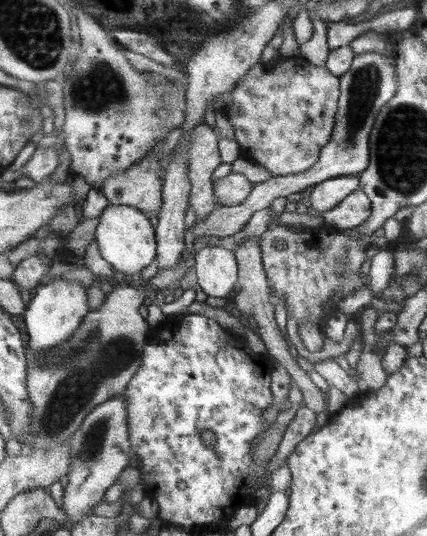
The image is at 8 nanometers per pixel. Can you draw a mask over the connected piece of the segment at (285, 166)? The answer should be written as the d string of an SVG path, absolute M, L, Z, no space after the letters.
M279 57L274 64L256 63L238 80L230 92L232 103L223 109L234 128L235 140L243 156L266 168L274 177L293 176L310 169L318 161L320 151L330 139L334 127L340 95L339 78L329 73L325 66L312 65L308 60L304 73L304 60Z

